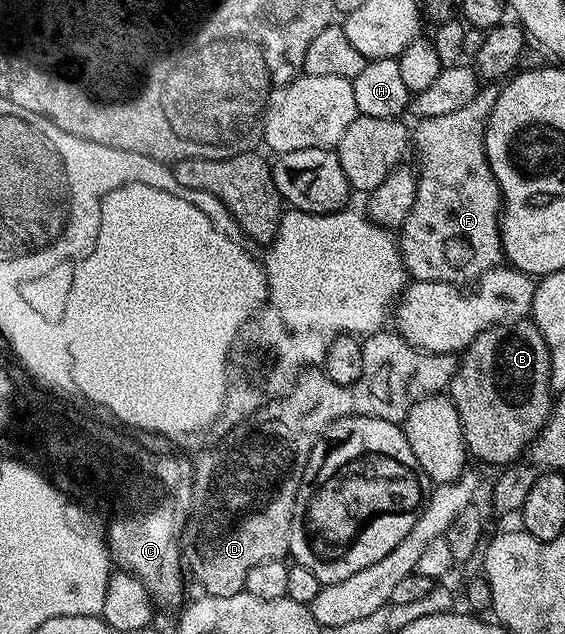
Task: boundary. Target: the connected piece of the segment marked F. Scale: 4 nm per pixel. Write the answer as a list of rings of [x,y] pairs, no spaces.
[[[484,86],[479,94],[473,97],[473,101],[469,101],[469,105],[453,109],[453,113],[441,113],[441,117],[419,119],[416,127],[413,127],[413,147],[414,150],[415,147],[419,150],[419,163],[417,162],[419,184],[413,209],[409,209],[409,217],[397,235],[403,269],[412,280],[420,283],[433,281],[471,285],[486,271],[504,262],[501,234],[503,194],[499,192],[499,186],[493,177],[493,169],[485,153],[487,119],[491,116],[499,92],[498,86]]]

